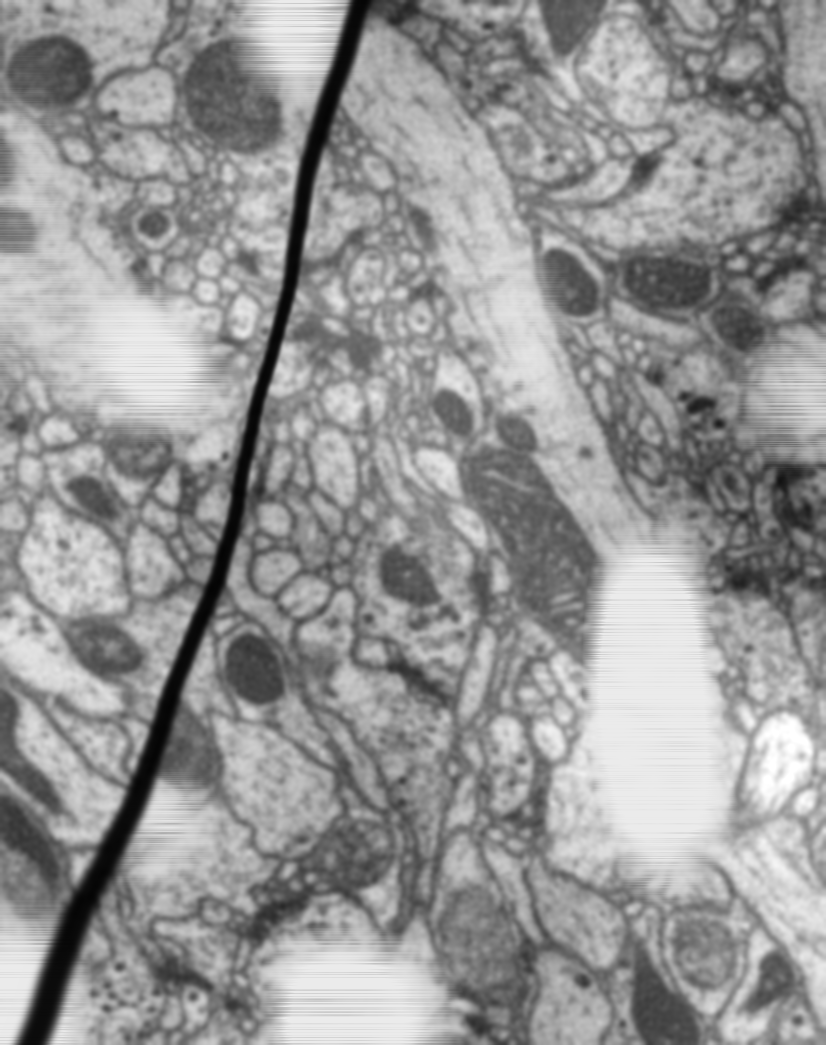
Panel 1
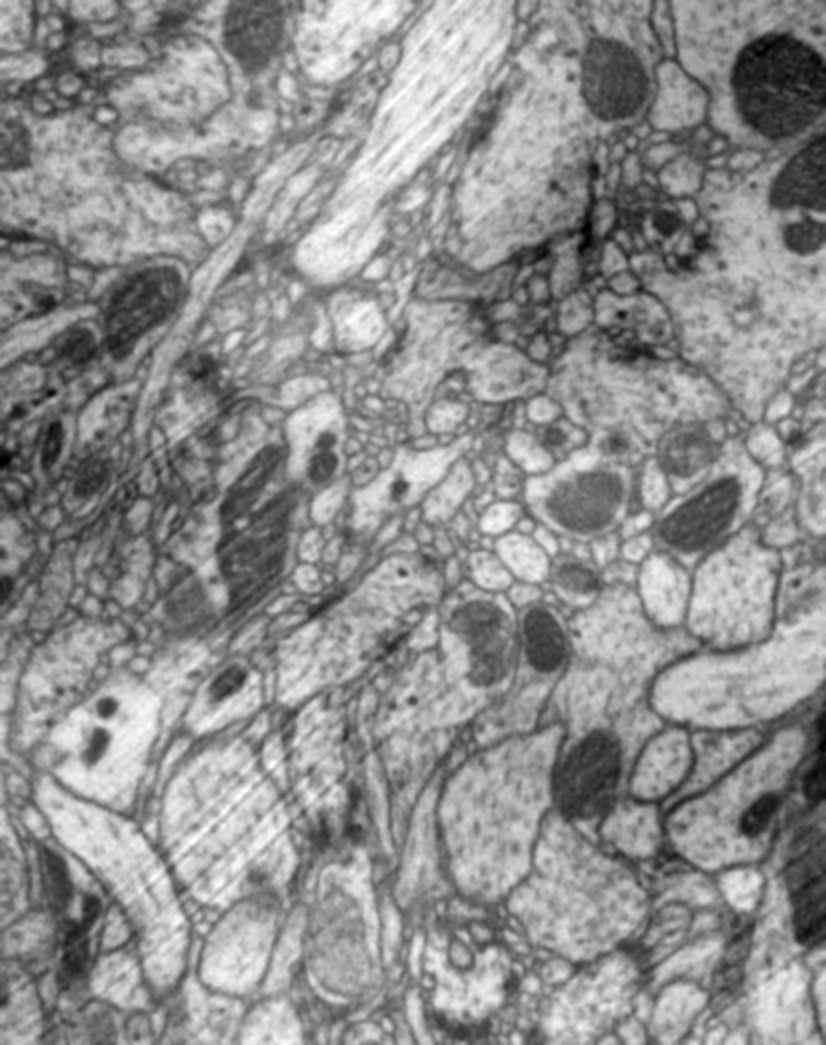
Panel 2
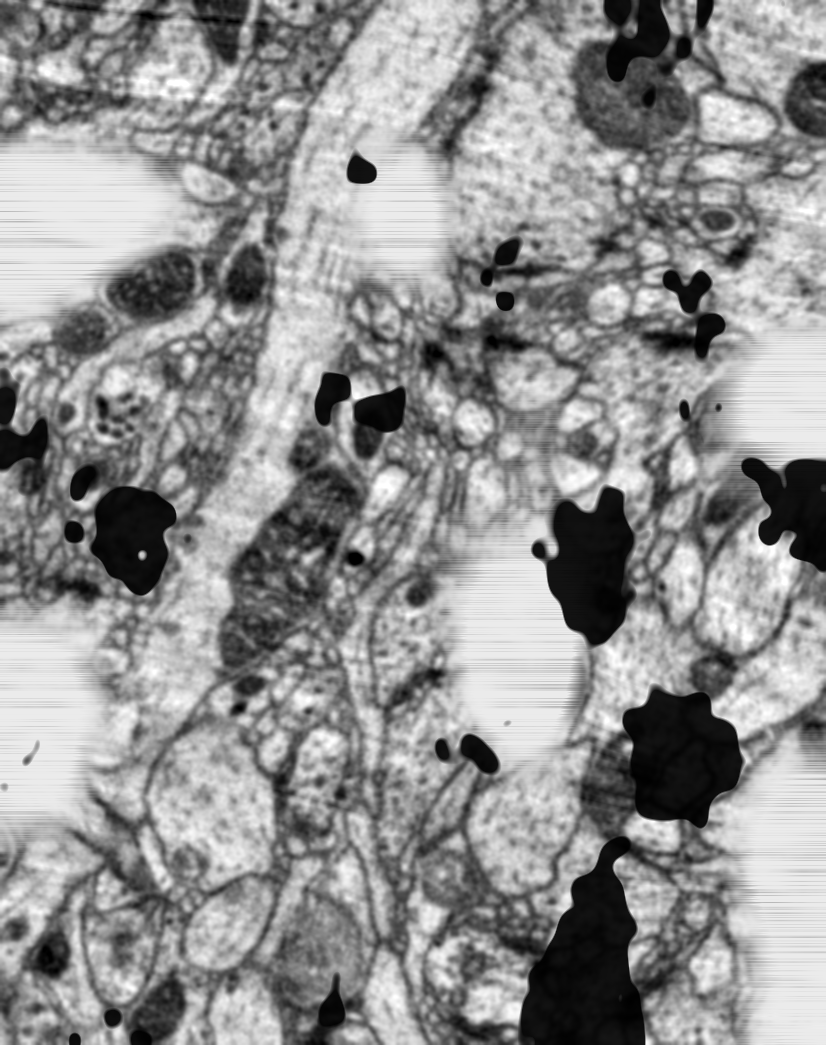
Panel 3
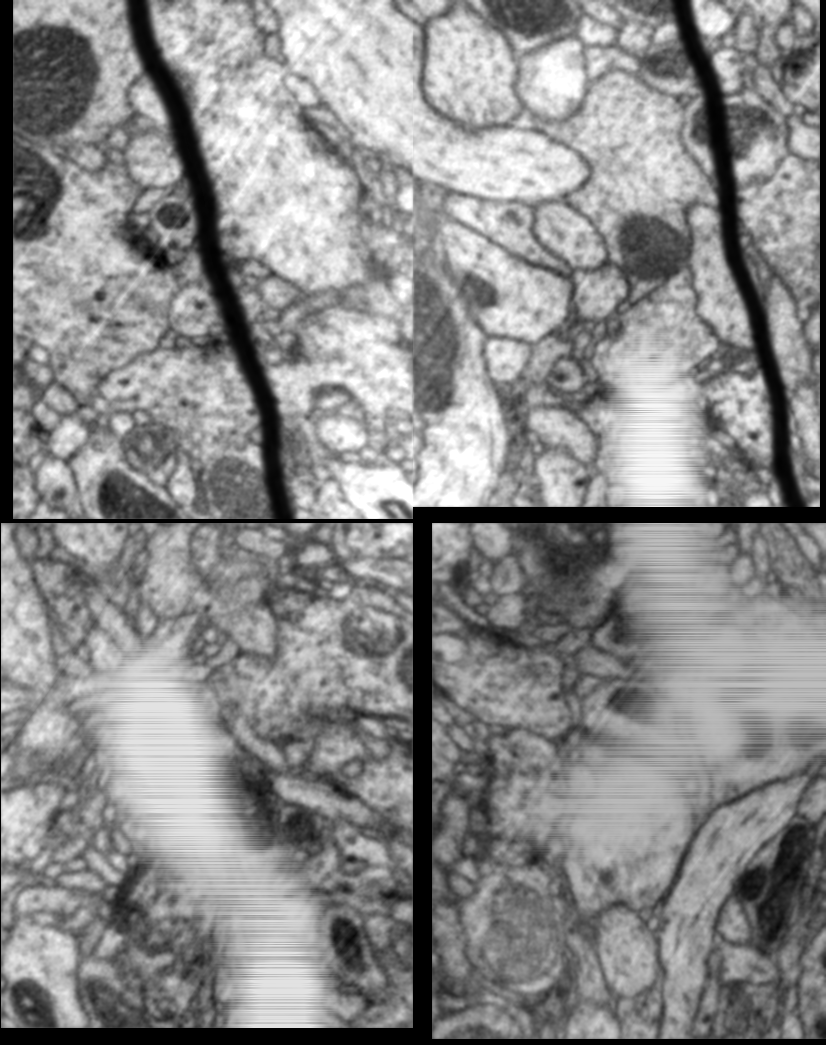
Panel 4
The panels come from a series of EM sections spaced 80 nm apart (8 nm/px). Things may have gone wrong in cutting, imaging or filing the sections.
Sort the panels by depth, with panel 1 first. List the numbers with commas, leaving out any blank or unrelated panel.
1, 3, 2, 4

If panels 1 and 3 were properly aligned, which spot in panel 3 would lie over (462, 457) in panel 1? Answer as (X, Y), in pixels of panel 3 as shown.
(368, 469)

